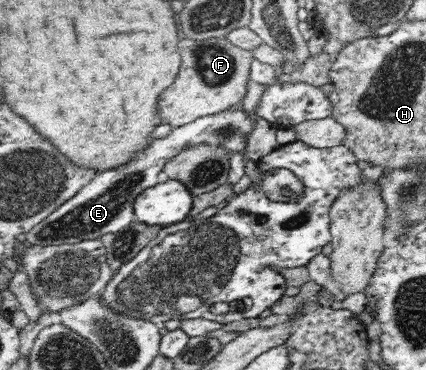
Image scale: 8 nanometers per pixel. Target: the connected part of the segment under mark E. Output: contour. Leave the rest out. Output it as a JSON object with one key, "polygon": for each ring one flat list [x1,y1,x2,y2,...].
{"polygon":[[233,108,233,111,224,110,220,113,200,117,187,123,186,125,172,129,172,132,162,139,153,138,144,149,136,151,136,157,132,157,128,163,110,167,106,171,100,172,88,185,86,185,76,196,68,199,64,205,60,205,54,214,50,215,44,222,35,225,27,234,27,241,34,245,63,245,74,244,90,239,102,239,102,237,122,231,135,221,133,209,136,197,149,189,158,185,162,181,162,174,165,165,176,154,184,148,208,144,210,146,220,146,228,153,243,154,247,146,247,139,251,131,255,128,259,115,248,115,240,108]]}

